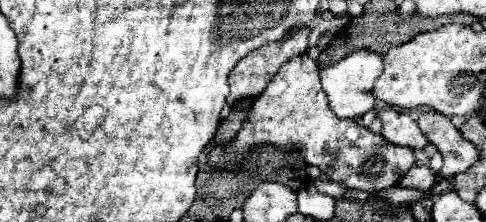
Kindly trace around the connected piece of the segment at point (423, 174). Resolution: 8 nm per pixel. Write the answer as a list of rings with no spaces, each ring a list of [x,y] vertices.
[[[413,166],[401,180],[401,188],[411,188],[411,190],[429,190],[435,182],[435,174],[431,172],[429,166]]]

